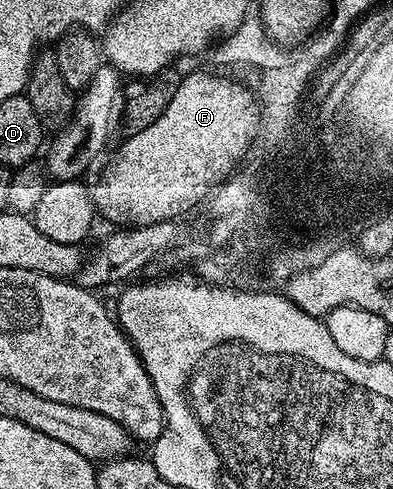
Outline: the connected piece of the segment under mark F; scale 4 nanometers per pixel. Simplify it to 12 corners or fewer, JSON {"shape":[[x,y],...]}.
{"shape":[[191,72],[90,185],[115,226],[178,221],[256,143],[243,82]]}

